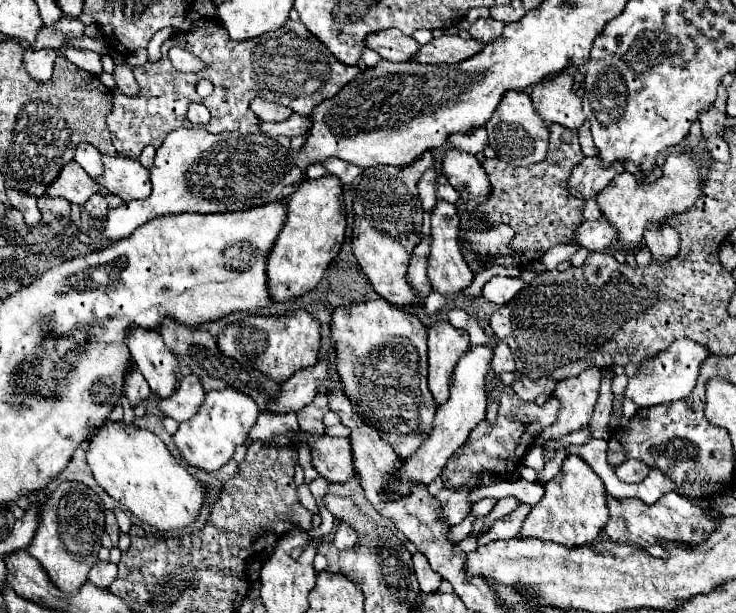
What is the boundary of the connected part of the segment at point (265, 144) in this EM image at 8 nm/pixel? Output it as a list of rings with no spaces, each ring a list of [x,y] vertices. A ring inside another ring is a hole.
[[[201,126],[181,128],[169,132],[155,154],[155,162],[151,166],[151,196],[145,200],[125,202],[123,206],[109,210],[99,232],[103,238],[117,242],[121,238],[129,238],[135,228],[159,216],[251,210],[279,200],[281,190],[297,180],[305,180],[305,174],[295,166],[289,150],[279,146],[273,138],[237,132],[211,134]]]

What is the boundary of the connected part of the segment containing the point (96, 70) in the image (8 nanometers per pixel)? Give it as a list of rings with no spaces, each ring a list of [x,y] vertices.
[[[67,50],[65,58],[71,60],[75,66],[91,72],[91,74],[101,74],[103,66],[101,66],[101,54],[91,52],[91,50]]]

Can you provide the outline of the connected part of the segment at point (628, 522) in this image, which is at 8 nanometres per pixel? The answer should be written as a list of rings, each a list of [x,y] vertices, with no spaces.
[[[667,492],[659,502],[647,506],[639,498],[623,498],[617,500],[607,496],[609,502],[609,522],[605,524],[605,532],[615,542],[633,542],[647,550],[651,556],[667,558],[667,550],[661,542],[677,542],[683,546],[693,546],[703,542],[711,530],[715,530],[715,520],[701,510],[699,504],[689,500],[687,496]]]

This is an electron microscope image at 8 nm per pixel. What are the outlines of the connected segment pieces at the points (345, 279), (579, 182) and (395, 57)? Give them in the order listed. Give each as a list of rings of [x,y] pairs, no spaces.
[[[345,238],[341,252],[337,254],[337,258],[329,264],[325,278],[321,278],[321,282],[317,284],[315,290],[311,290],[307,296],[301,298],[293,298],[289,302],[285,302],[287,310],[293,308],[305,308],[309,314],[313,314],[319,322],[321,322],[321,344],[323,344],[323,352],[329,352],[333,348],[331,338],[329,338],[329,328],[331,328],[331,314],[337,306],[351,306],[357,302],[367,302],[367,300],[375,300],[379,298],[379,294],[373,290],[371,282],[367,280],[365,272],[359,268],[353,252],[351,252],[351,238]]]
[[[585,158],[581,164],[577,164],[569,178],[569,192],[575,198],[591,198],[593,194],[601,192],[617,174],[623,172],[621,162],[613,162],[611,166],[601,166],[601,158]]]
[[[393,28],[369,34],[367,46],[373,48],[383,60],[389,60],[389,62],[409,62],[417,56],[421,48],[421,44],[415,38],[405,36]]]

